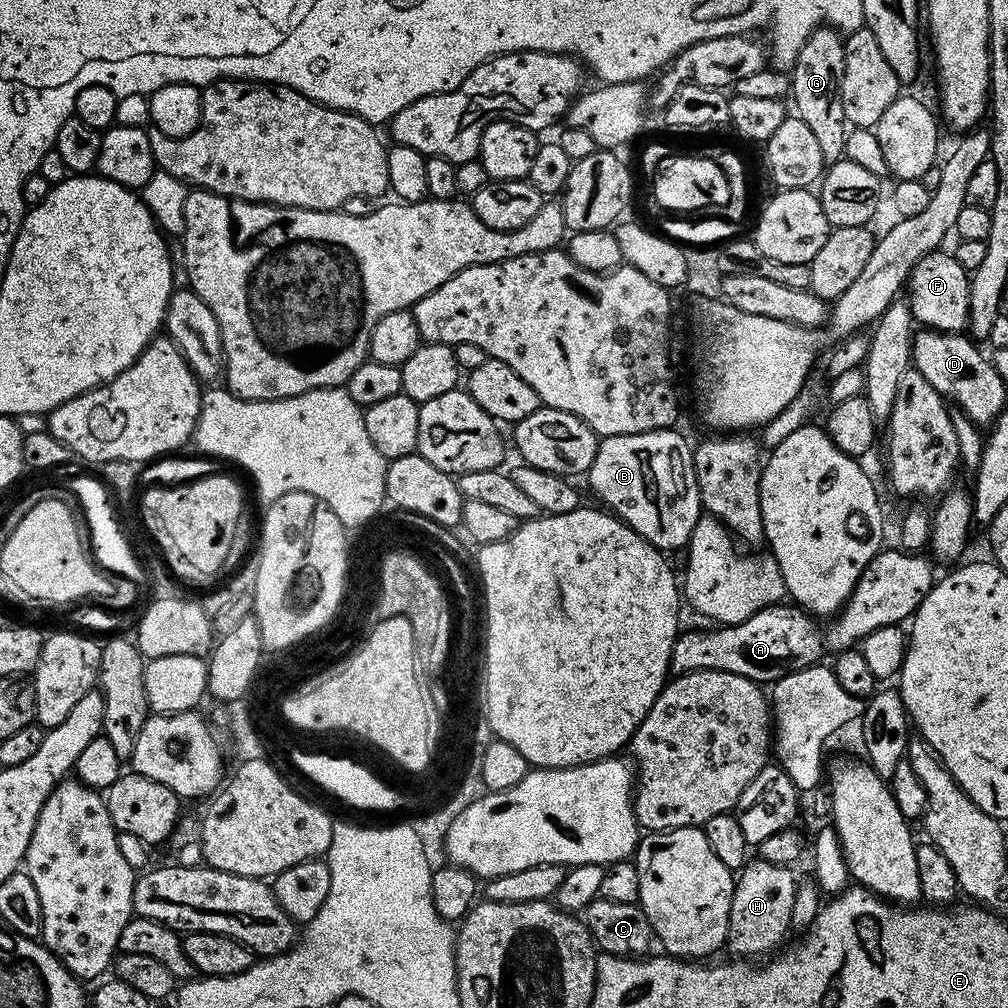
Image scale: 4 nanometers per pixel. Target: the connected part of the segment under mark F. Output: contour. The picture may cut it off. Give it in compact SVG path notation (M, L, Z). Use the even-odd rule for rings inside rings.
M937 250L926 254L914 266L906 285L906 303L917 325L934 332L963 333L968 327L970 274L958 266L951 251Z

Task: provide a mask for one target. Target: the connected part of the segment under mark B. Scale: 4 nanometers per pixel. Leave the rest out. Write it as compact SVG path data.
M670 427L662 430L646 430L646 434L603 437L596 445L594 462L586 473L593 494L601 500L599 503L613 516L620 517L625 524L632 527L647 544L661 550L683 549L702 515L700 491L692 461L694 448L691 443L688 445L688 440L682 433L676 431L675 427Z

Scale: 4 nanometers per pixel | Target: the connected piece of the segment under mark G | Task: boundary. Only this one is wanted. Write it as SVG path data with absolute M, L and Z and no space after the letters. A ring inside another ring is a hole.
M830 26L812 32L803 44L790 70L790 98L794 100L796 115L814 133L821 147L825 167L843 159L848 123L841 100L842 66L845 62L844 40L841 33Z

